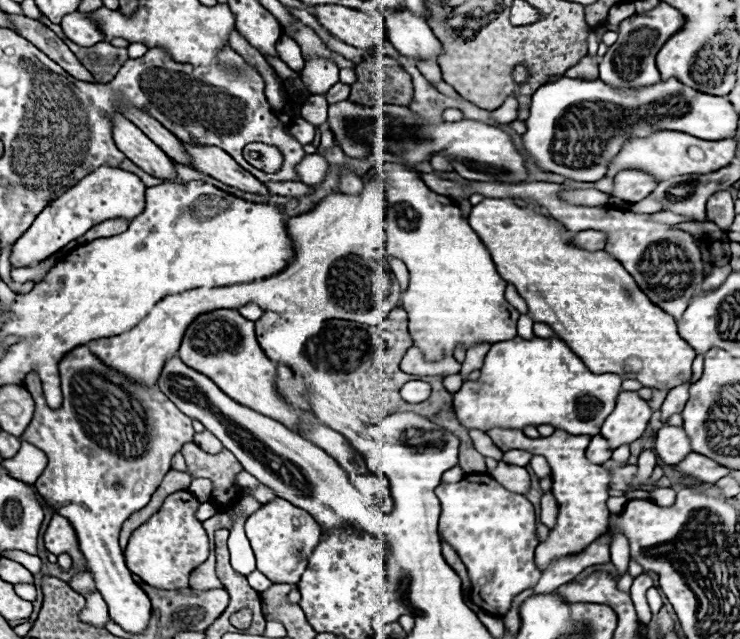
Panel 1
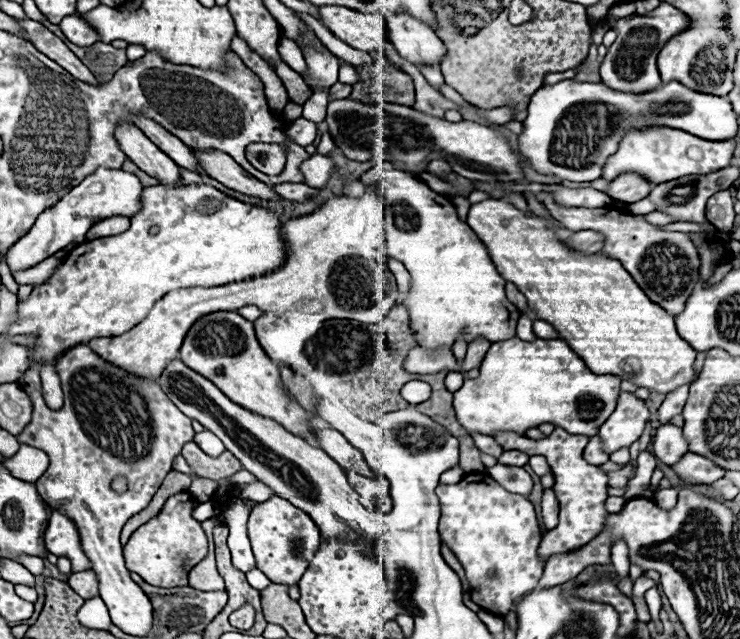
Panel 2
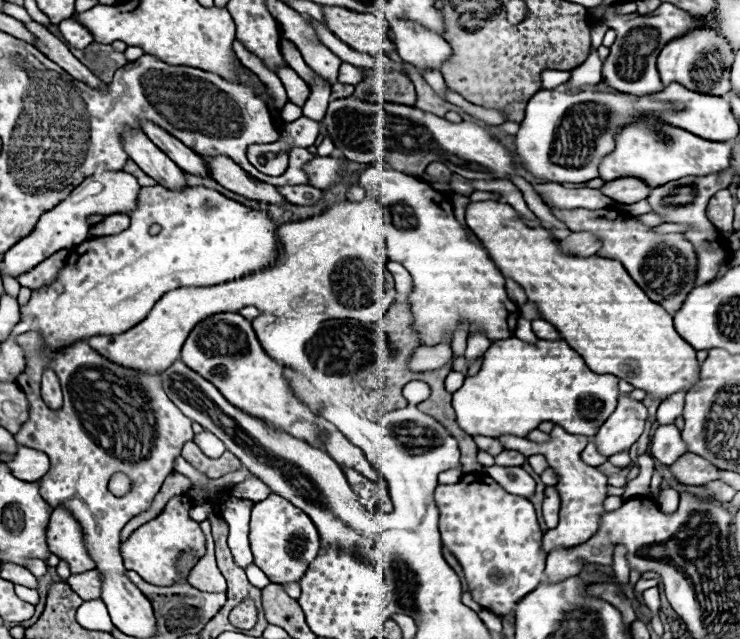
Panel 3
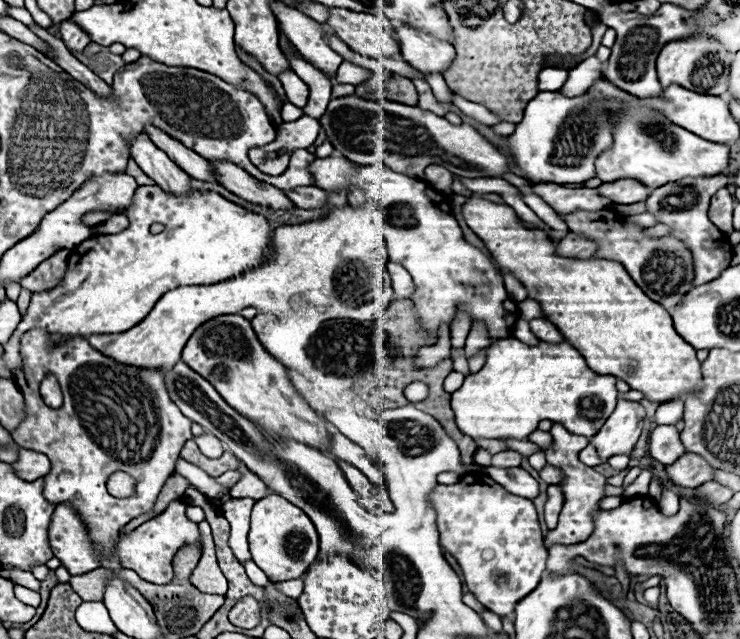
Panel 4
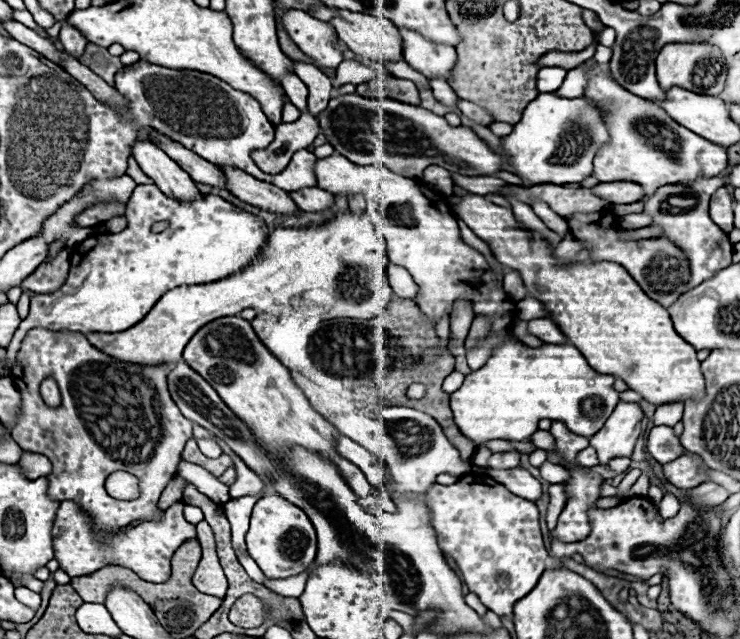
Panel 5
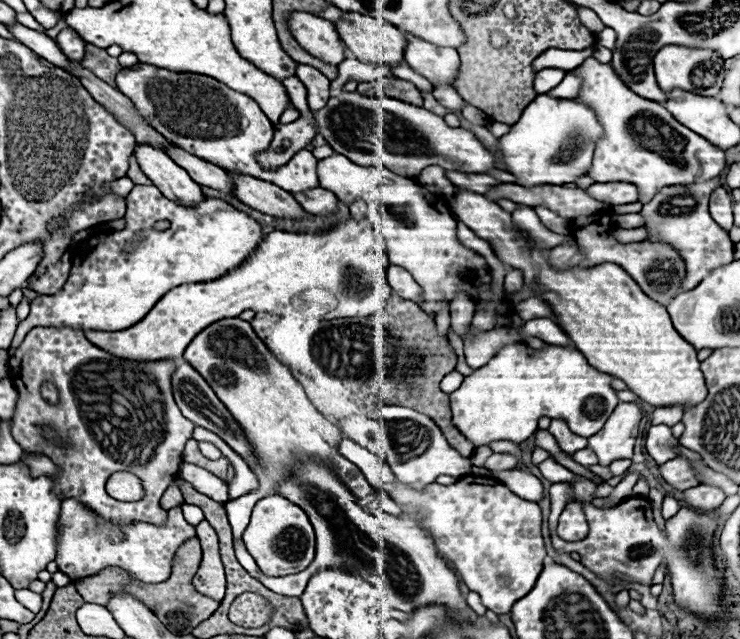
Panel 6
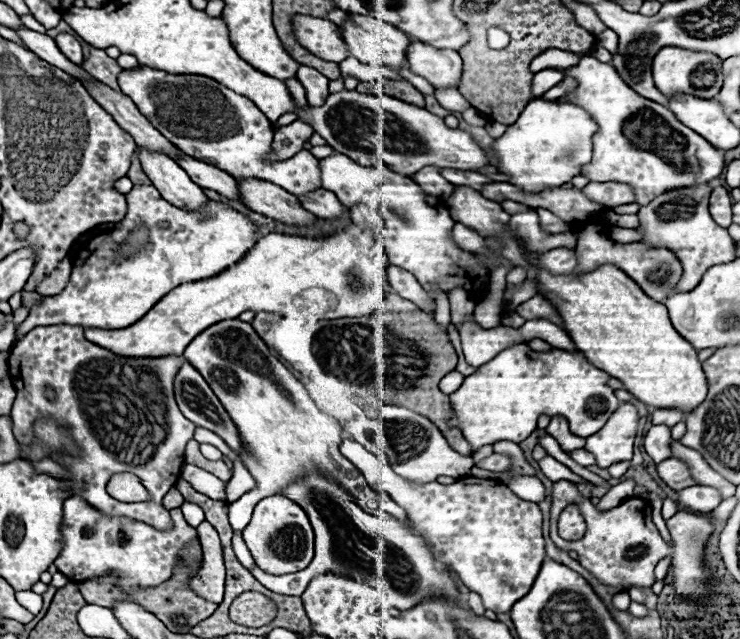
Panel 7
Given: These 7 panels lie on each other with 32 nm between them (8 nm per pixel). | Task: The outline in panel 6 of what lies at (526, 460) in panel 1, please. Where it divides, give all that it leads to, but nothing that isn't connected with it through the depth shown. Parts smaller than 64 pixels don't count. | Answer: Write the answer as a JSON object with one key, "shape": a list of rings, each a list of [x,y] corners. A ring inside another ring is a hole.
{"shape":[[[492,454],[486,460],[484,468],[488,468],[488,470],[510,470],[510,468],[516,468],[516,464],[518,464],[518,458],[514,454]]]}

